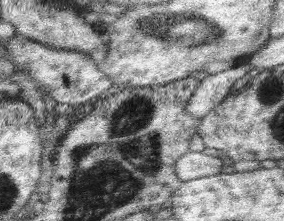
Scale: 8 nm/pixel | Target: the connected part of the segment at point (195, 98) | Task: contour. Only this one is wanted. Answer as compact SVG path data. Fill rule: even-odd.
M242 63L231 66L222 72L209 75L200 81L190 100L186 102L184 111L188 111L194 117L204 117L210 110L222 103L232 90L233 82L240 80L244 75L253 73L254 65Z

